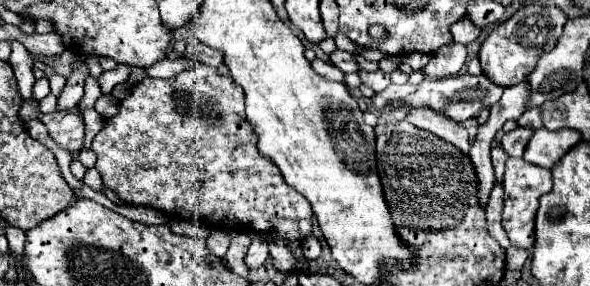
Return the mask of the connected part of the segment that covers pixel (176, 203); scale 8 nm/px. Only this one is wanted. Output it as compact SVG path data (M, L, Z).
M197 62L195 70L181 72L169 80L149 76L131 88L131 92L119 102L119 112L115 116L107 118L105 126L93 138L91 150L97 154L95 168L99 170L103 184L107 188L111 188L119 196L119 200L129 206L155 208L169 216L193 220L197 224L203 224L203 226L209 226L215 230L223 230L223 228L227 228L227 222L233 222L239 232L257 232L265 240L283 240L289 246L289 250L295 254L297 262L305 262L307 258L303 256L303 242L305 242L305 238L311 236L311 226L313 226L313 212L309 208L309 202L299 192L293 192L293 188L289 188L289 184L285 184L285 180L281 178L281 170L271 160L265 160L257 152L257 136L253 136L253 128L249 128L249 122L245 120L245 116L241 116L241 112L245 112L244 93L241 92L241 88L237 88L237 84L233 84L233 80L229 80L229 76L219 76L215 68L209 68L203 62Z

